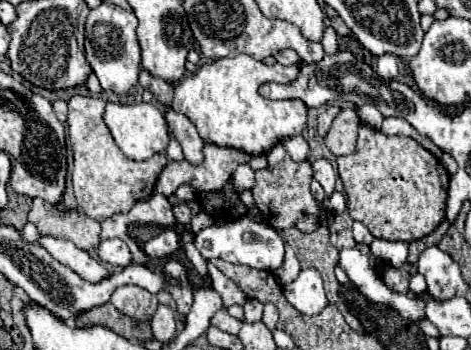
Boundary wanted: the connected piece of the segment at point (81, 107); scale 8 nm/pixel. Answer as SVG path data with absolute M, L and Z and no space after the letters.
M74 95L68 101L68 121L66 121L72 151L74 151L74 171L72 171L74 195L78 207L86 215L98 221L104 221L114 213L128 213L134 203L148 199L154 191L158 175L168 163L166 153L156 153L156 157L150 157L146 161L134 161L126 157L116 145L112 133L108 131L102 119L104 105L106 101L98 97Z

